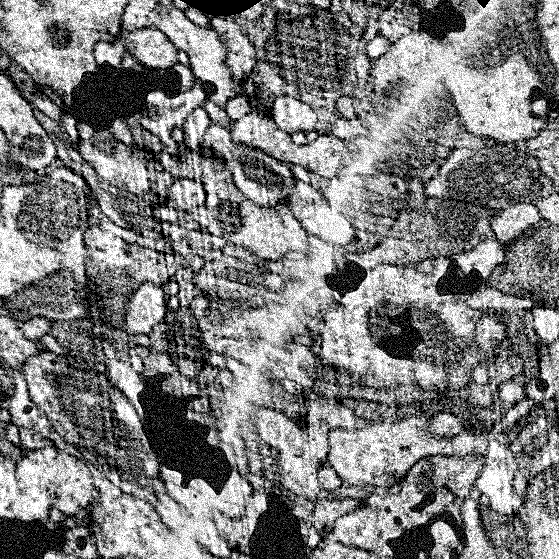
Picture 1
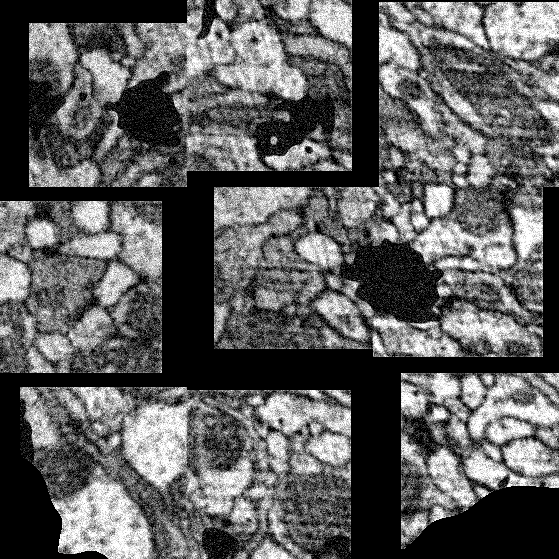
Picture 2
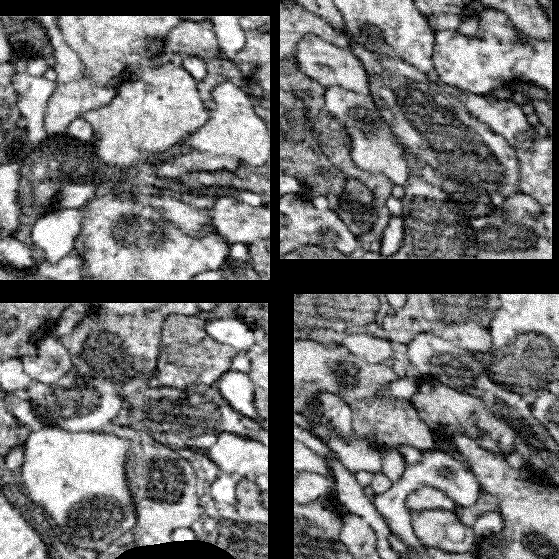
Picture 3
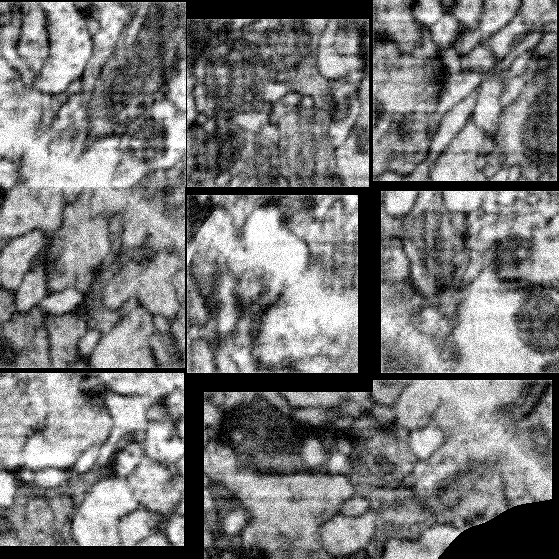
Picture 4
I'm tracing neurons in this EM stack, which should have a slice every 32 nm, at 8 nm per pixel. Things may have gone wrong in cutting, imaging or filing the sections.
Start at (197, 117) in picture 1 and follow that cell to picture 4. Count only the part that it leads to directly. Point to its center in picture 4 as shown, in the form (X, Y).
(503, 0)

